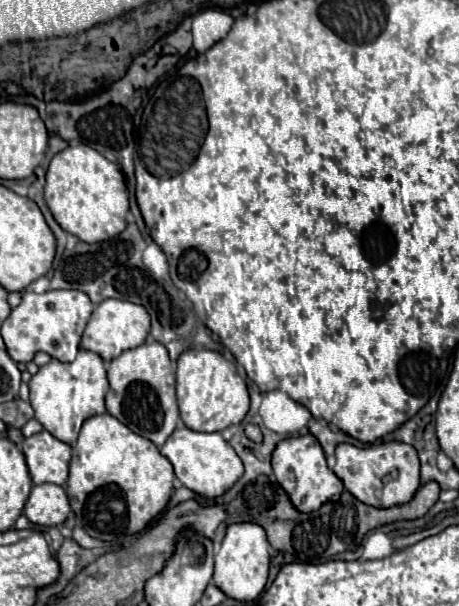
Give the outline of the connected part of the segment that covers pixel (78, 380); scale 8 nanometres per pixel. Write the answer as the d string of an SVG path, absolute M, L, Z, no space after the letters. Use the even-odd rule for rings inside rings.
M79 347L79 353L71 363L51 359L47 365L39 367L39 371L29 381L29 401L35 411L35 419L53 437L73 445L83 421L105 413L105 395L109 391L105 371L105 361L97 353L83 347Z

